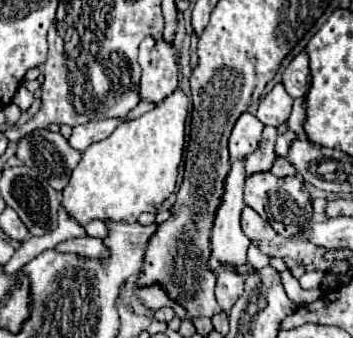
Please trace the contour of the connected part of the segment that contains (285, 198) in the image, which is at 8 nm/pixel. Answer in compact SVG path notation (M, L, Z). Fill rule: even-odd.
M270 171L268 173L254 173L246 179L246 189L244 189L244 201L248 207L252 207L262 219L266 219L272 229L282 235L284 239L292 239L300 235L304 229L308 229L308 221L312 219L312 201L310 193L306 191L304 183L294 175L288 177L274 177Z

